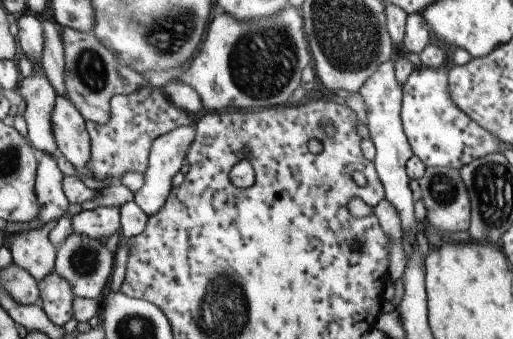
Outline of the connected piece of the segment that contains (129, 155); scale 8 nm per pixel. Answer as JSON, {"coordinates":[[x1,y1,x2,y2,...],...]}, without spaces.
{"coordinates":[[150,84,131,93,112,96,109,101,109,120,104,125,86,122,90,144,90,159,87,169,96,180,110,178,118,182,124,172,144,173,151,143,161,135,177,127,189,126,193,122,192,114,171,104,162,89]]}

